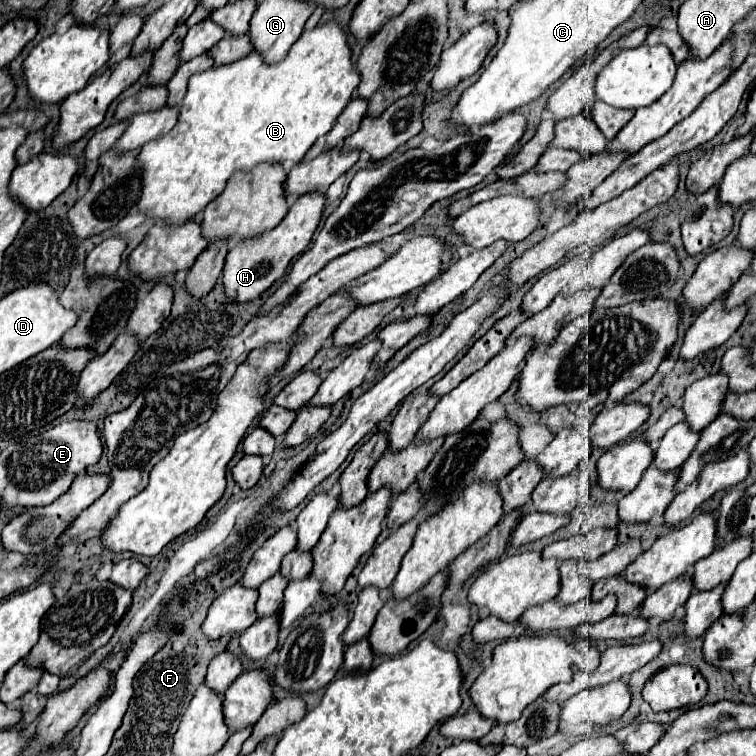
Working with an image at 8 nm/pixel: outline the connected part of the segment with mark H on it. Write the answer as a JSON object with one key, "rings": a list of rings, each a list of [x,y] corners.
{"rings":[[[321,193],[301,195],[293,203],[293,207],[285,215],[285,219],[275,229],[271,229],[269,233],[263,233],[259,239],[249,239],[249,243],[247,241],[235,243],[229,249],[227,259],[225,259],[225,267],[223,267],[225,295],[239,301],[239,303],[253,301],[263,291],[267,291],[277,279],[281,279],[285,275],[285,269],[289,267],[289,263],[297,255],[301,255],[307,249],[307,245],[311,243],[311,237],[313,237],[317,223],[321,219],[323,203],[325,203],[325,195],[321,195]]]}

